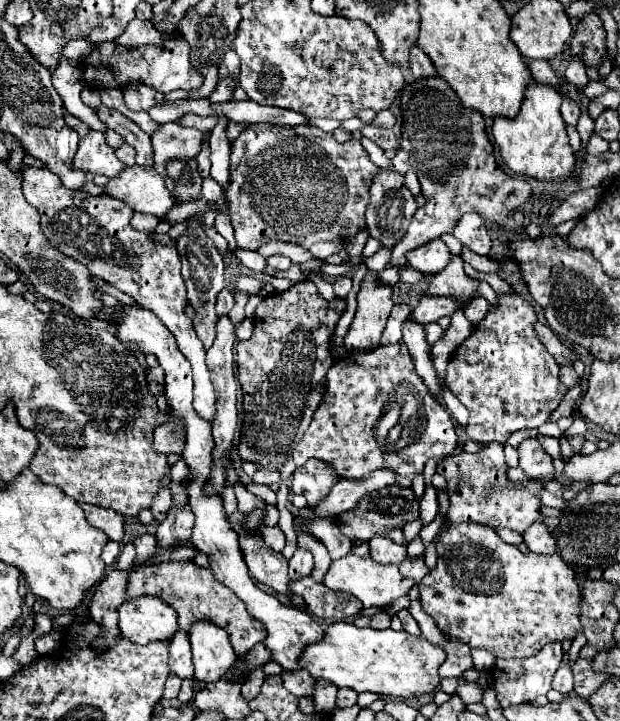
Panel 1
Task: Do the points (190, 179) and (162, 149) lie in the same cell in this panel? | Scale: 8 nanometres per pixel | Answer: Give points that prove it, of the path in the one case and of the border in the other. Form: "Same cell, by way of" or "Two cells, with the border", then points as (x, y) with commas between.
Two cells, with the border (172, 193), (175, 185), (173, 185), (173, 179), (167, 177), (167, 173), (165, 173), (167, 159), (196, 157)

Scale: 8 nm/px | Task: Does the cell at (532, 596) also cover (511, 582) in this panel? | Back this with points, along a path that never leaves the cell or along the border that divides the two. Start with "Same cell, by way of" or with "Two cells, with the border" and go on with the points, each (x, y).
Same cell, by way of (520, 593)

